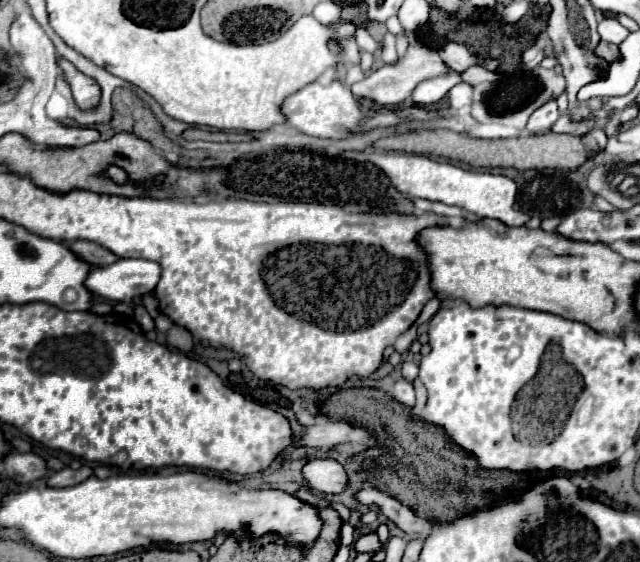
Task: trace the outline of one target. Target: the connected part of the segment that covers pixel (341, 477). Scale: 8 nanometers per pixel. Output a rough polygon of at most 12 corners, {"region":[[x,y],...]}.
{"region":[[312,458],[302,468],[308,486],[340,494],[348,476],[332,458]]}

